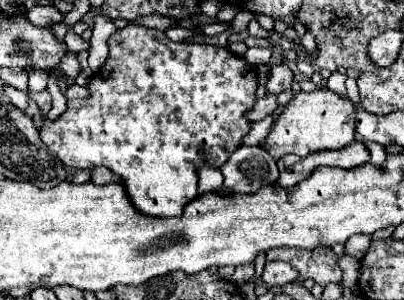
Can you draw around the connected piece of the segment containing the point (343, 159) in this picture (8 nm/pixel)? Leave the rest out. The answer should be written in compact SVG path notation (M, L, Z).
M353 141L351 145L347 145L347 149L339 149L339 167L345 167L345 169L351 169L351 167L357 167L357 165L363 165L371 159L369 155L369 149L359 143L359 141Z

